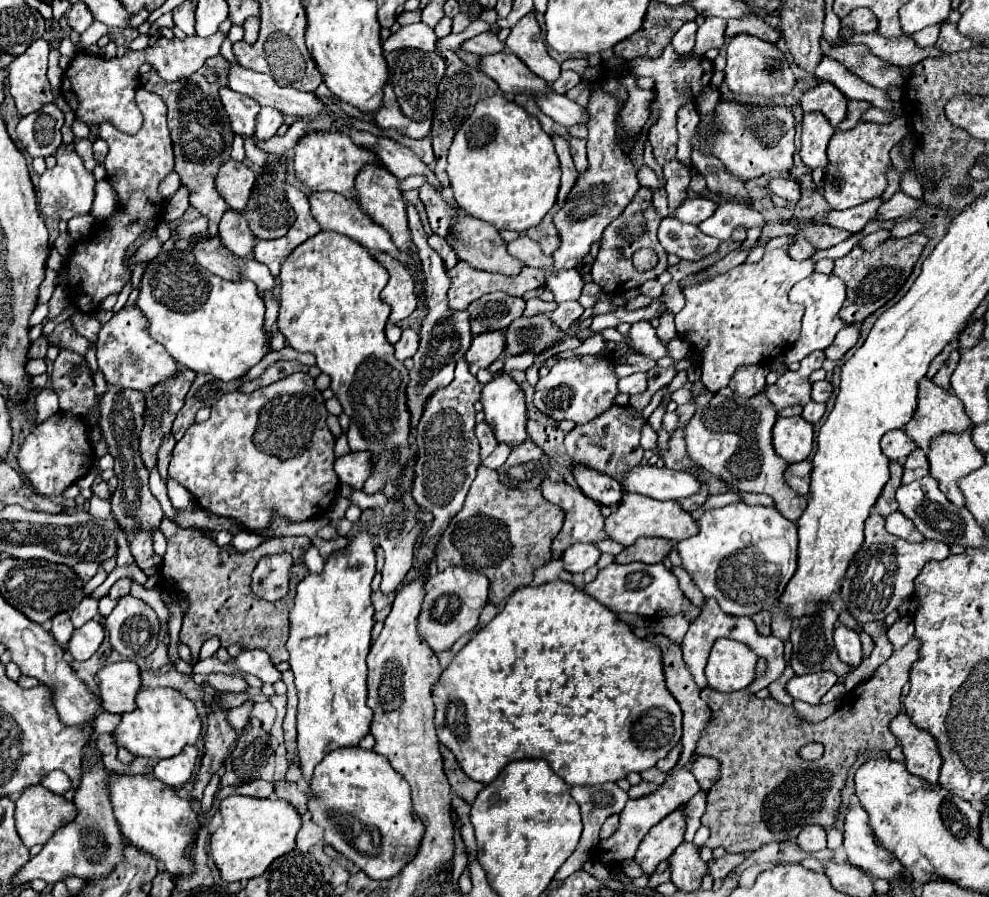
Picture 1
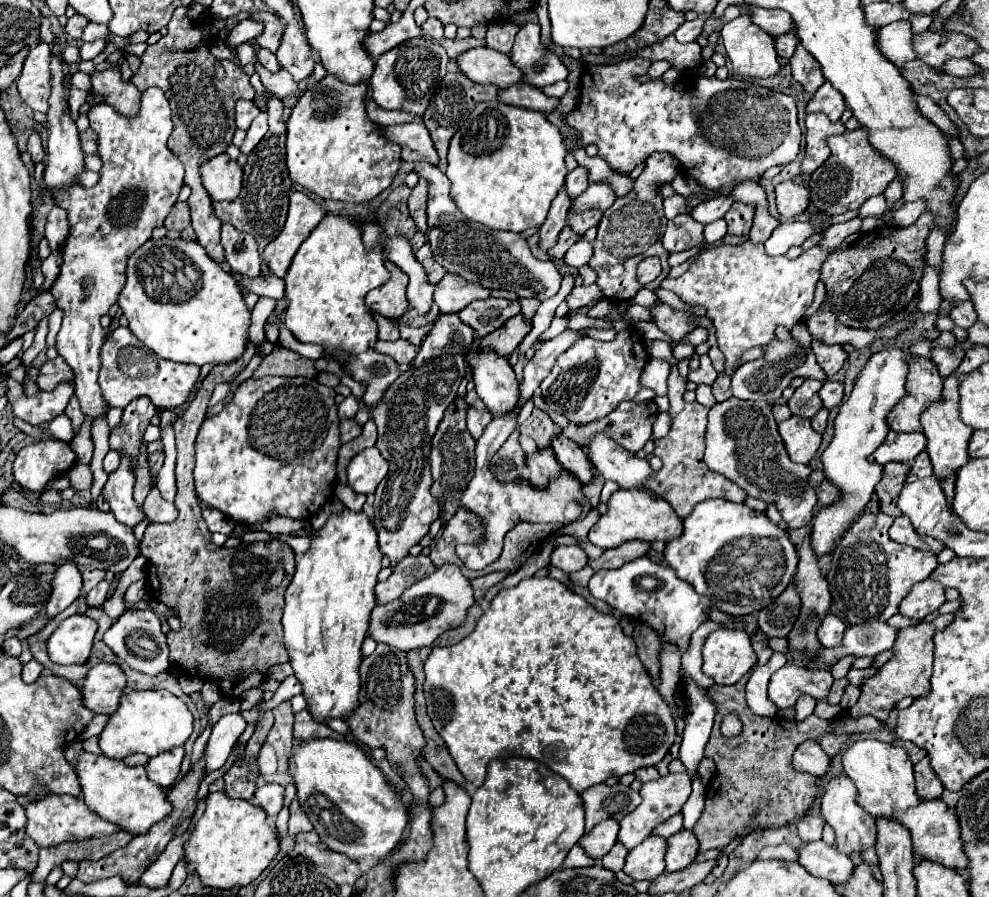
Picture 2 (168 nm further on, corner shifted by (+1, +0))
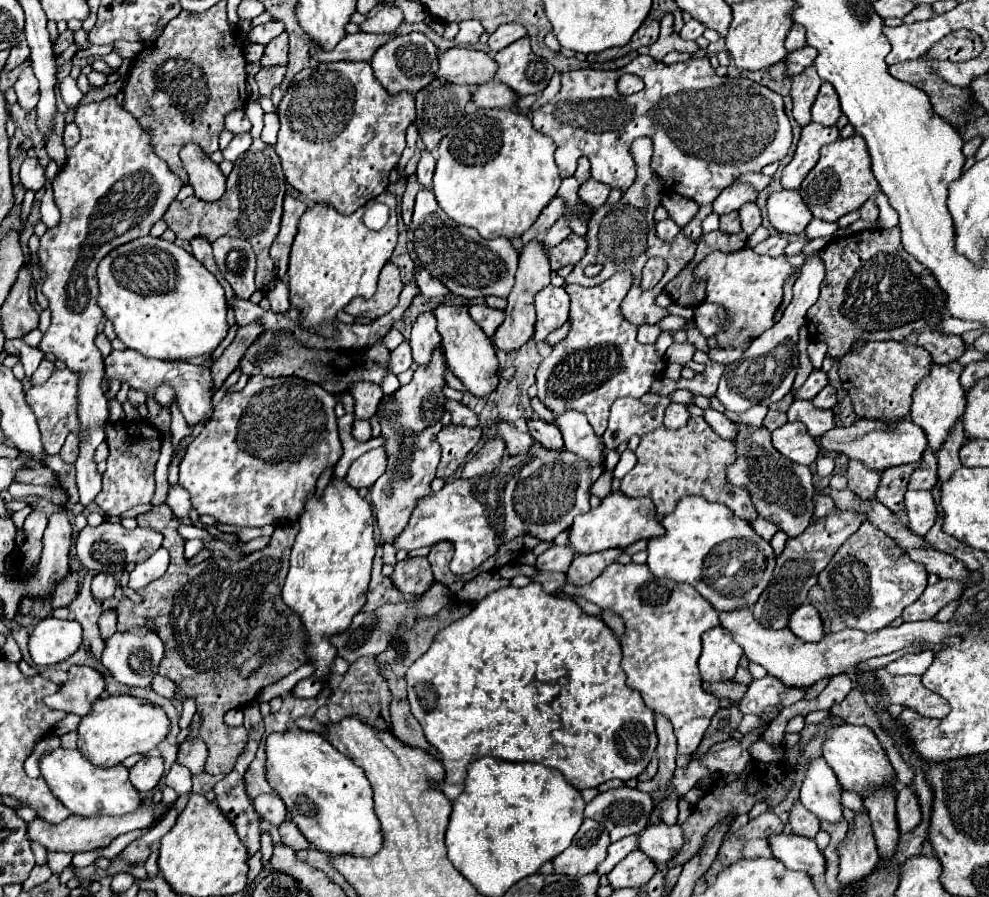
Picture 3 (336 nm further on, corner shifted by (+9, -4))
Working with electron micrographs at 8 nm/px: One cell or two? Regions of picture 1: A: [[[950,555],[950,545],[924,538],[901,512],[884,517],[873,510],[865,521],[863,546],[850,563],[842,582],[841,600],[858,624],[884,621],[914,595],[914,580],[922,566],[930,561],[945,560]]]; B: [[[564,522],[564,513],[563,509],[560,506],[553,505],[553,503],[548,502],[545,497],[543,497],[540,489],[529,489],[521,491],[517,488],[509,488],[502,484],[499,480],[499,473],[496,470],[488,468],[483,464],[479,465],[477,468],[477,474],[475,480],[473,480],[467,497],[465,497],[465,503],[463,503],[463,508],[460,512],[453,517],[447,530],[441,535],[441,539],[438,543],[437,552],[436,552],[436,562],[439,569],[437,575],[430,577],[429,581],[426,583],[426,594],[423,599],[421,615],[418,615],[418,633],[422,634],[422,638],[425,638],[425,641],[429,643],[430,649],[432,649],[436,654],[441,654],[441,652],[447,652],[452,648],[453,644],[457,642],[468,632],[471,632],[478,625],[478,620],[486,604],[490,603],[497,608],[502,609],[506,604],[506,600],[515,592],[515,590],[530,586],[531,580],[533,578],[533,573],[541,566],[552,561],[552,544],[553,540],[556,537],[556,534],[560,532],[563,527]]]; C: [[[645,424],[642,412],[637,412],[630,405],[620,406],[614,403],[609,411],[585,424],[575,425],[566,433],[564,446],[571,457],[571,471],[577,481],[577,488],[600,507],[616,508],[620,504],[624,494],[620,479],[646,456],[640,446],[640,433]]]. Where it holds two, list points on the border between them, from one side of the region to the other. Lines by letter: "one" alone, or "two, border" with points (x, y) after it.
A: two, border (884, 517), (884, 527), (889, 532), (911, 542), (925, 540)
B: two, border (439, 571), (449, 565), (459, 565), (465, 569), (482, 573), (489, 582), (488, 602)
C: two, border (573, 466), (575, 464), (590, 466), (598, 472), (619, 479)

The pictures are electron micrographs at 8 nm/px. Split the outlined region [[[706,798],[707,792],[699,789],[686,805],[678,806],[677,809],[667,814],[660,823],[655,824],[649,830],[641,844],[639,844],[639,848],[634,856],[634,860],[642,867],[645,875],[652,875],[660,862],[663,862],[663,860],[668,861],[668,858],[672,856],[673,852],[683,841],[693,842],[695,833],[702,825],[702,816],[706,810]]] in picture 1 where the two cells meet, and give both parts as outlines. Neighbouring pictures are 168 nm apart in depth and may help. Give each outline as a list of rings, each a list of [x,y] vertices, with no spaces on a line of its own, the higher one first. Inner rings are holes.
[[[698,790],[685,805],[686,832],[684,842],[692,843],[695,833],[702,825],[702,816],[706,810],[707,792]]]
[[[685,805],[678,806],[649,830],[634,856],[634,860],[642,867],[645,875],[652,875],[660,862],[668,861],[684,841],[685,832]]]

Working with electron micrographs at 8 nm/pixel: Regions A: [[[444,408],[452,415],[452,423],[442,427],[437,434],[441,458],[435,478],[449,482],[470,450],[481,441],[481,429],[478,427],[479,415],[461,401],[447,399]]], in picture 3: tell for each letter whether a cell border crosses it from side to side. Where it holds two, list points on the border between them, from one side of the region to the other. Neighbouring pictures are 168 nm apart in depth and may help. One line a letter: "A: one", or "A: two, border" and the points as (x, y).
A: two, border (452, 423), (471, 428), (477, 427)

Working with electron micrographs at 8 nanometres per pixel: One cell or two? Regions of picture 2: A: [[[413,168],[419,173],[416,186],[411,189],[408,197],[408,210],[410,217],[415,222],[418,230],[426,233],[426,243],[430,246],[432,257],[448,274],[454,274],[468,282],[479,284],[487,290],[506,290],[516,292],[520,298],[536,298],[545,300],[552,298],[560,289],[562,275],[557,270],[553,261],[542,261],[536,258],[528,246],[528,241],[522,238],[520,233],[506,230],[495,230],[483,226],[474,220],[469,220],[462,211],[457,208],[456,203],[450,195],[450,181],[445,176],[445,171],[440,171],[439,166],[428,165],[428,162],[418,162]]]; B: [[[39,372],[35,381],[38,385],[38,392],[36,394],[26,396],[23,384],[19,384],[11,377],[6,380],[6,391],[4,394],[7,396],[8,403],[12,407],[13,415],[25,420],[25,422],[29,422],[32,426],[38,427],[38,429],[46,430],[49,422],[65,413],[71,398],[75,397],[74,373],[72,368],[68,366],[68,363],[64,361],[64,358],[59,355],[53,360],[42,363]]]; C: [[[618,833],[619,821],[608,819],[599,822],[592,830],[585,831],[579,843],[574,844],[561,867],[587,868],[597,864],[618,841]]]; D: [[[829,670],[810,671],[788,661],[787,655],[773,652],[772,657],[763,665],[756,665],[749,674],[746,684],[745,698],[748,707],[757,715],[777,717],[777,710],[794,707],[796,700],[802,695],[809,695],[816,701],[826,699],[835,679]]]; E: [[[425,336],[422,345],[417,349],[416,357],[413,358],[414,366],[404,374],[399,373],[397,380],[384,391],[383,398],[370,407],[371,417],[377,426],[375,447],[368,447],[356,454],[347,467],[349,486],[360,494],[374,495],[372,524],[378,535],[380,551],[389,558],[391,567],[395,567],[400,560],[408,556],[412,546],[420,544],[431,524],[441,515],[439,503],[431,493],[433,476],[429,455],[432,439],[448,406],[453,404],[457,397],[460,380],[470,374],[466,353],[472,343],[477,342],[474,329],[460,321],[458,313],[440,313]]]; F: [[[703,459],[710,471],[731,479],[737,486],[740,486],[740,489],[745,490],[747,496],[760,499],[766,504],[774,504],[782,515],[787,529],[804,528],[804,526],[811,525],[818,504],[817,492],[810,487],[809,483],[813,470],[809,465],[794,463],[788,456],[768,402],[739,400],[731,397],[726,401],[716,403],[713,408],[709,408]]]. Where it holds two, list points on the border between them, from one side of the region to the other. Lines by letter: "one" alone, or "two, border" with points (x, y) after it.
A: two, border (419, 177), (421, 176), (426, 181), (427, 189), (425, 232)
B: two, border (72, 381), (60, 381), (51, 390), (38, 389)
C: two, border (579, 843), (581, 849), (597, 862)
D: two, border (788, 662), (782, 665), (769, 678), (766, 688), (767, 697), (777, 709)
E: two, border (375, 447), (388, 463), (388, 469), (387, 473), (377, 484), (373, 494)
F: one

